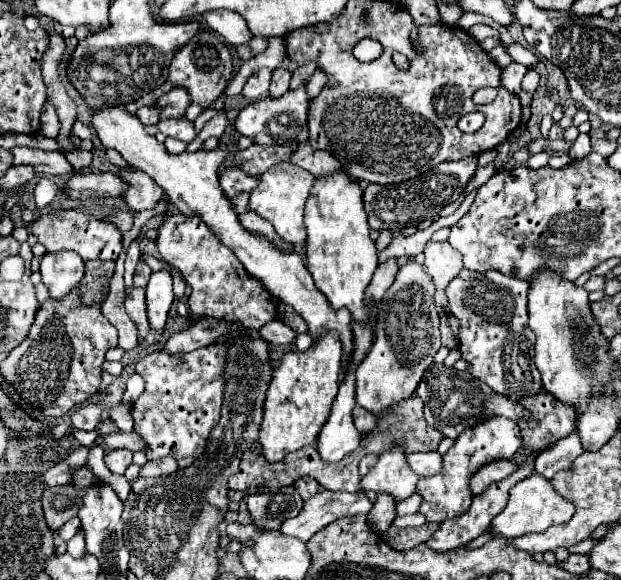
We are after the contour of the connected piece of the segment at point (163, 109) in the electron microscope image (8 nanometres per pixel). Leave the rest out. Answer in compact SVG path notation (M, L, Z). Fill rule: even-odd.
M174 87L162 97L158 97L152 105L160 109L160 119L180 119L190 107L190 95L182 87Z

